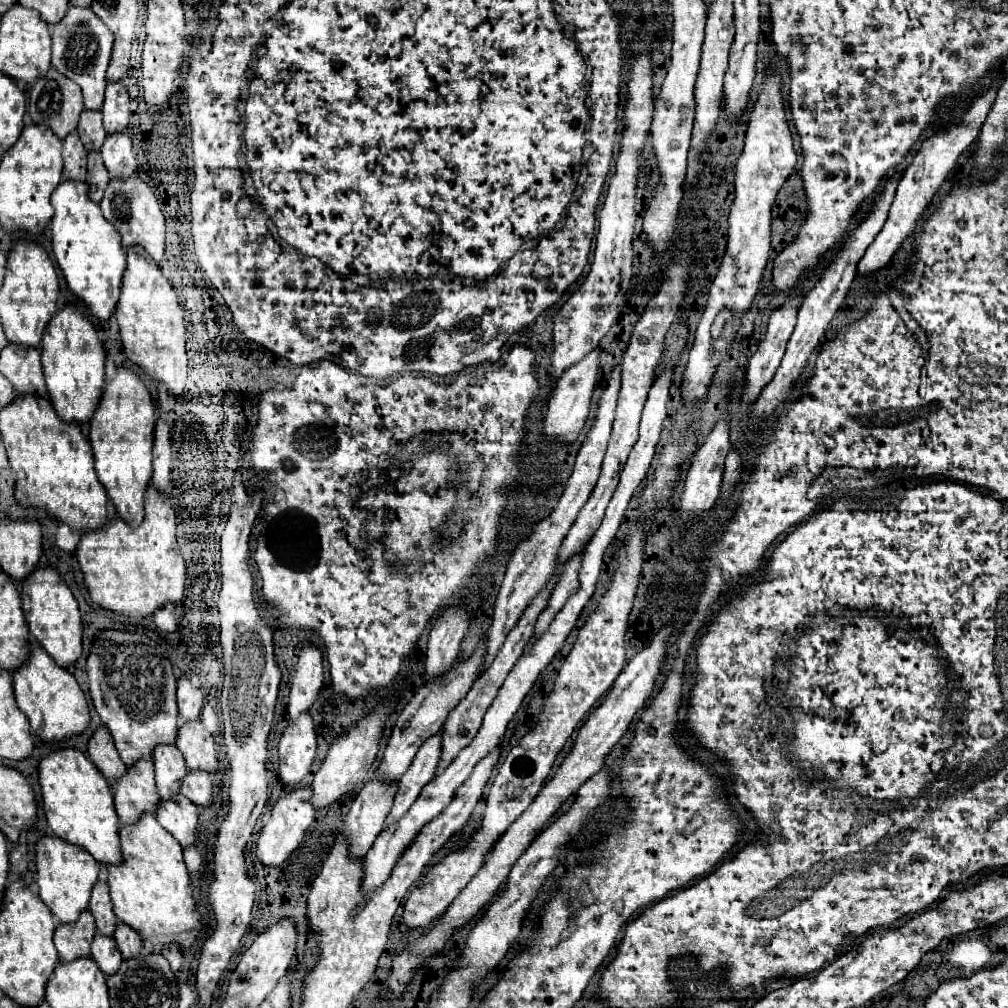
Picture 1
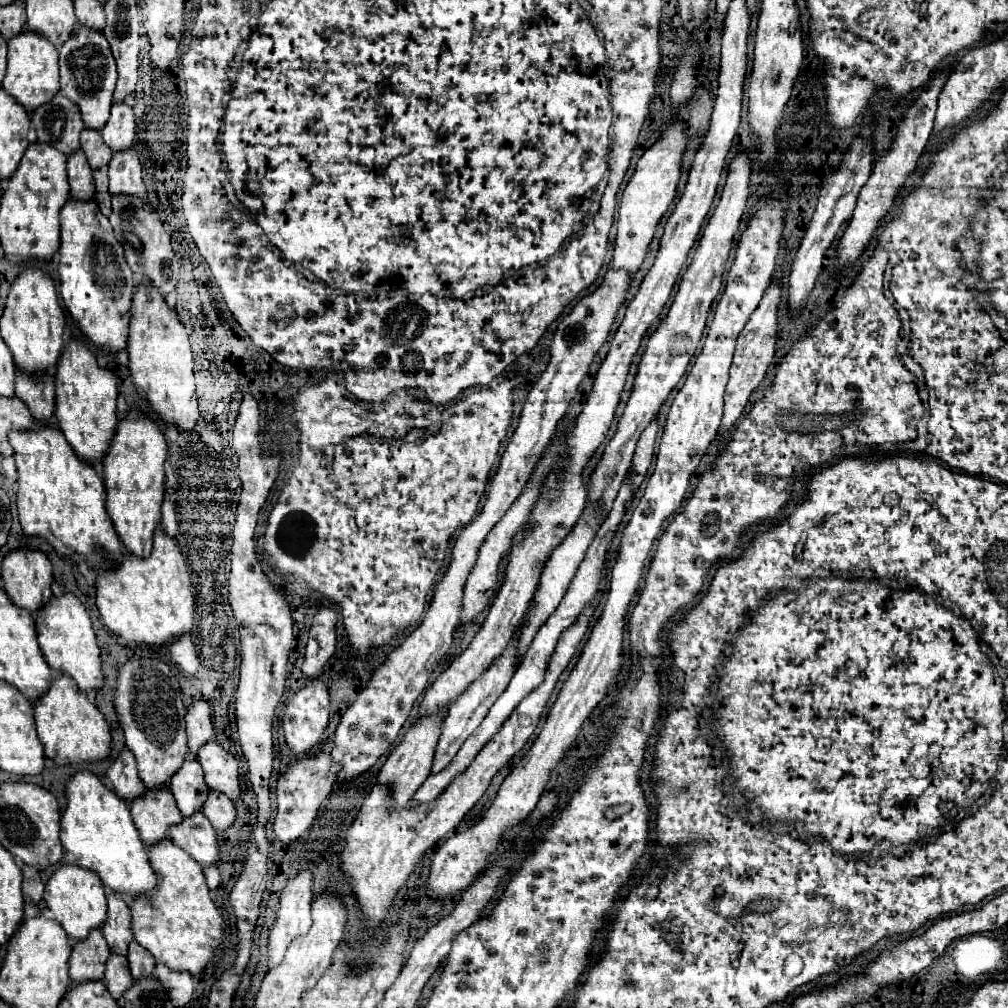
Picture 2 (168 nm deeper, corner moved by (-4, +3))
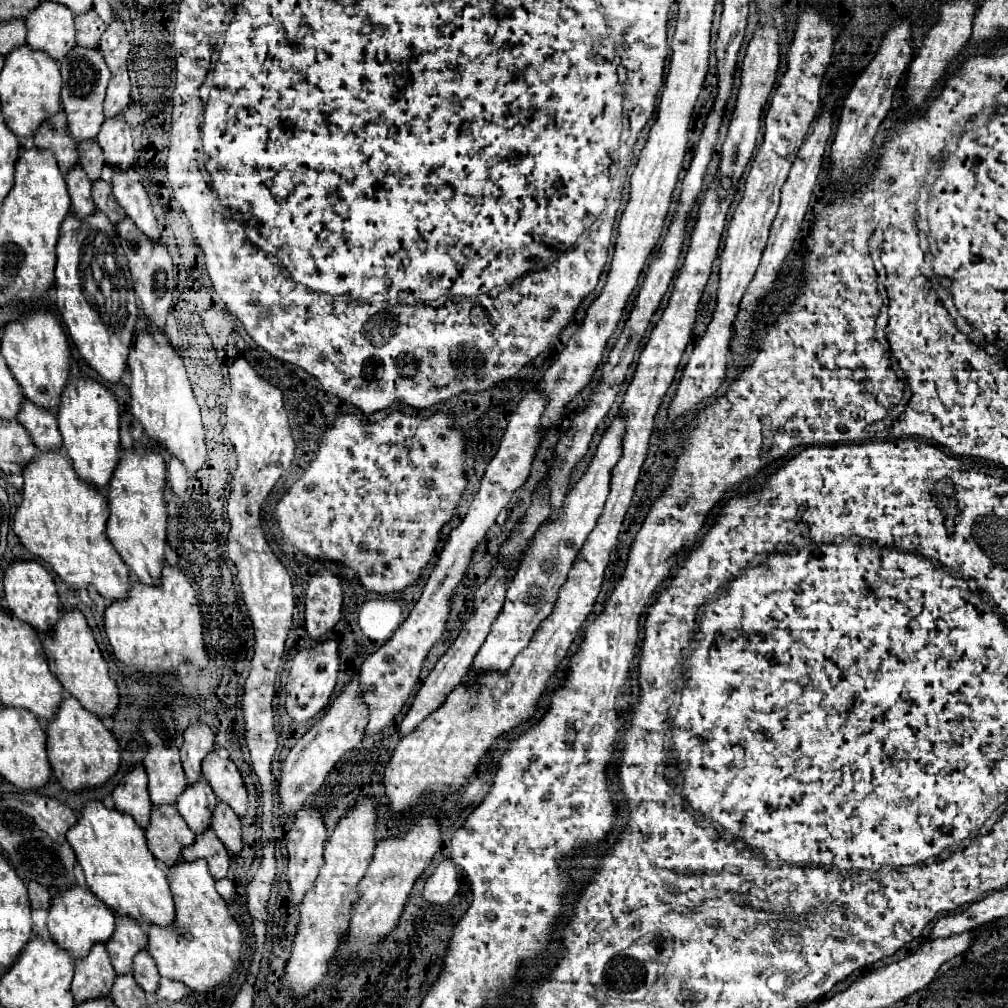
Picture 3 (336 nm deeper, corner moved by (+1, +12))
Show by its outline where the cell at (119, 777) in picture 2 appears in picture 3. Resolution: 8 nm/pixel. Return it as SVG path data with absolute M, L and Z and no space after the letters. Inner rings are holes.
M132 765L132 769L124 775L124 779L116 785L114 803L120 811L132 815L140 827L148 825L150 819L150 797L148 797L148 781L142 765Z

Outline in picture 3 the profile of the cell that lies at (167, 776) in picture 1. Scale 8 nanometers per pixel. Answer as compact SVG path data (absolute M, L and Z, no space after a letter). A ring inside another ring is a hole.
M198 777L198 779L200 781L186 785L186 789L178 795L178 801L176 801L178 813L184 817L184 821L194 833L200 833L206 827L210 827L208 817L212 815L212 809L216 807L216 801L218 801L208 781L204 777Z

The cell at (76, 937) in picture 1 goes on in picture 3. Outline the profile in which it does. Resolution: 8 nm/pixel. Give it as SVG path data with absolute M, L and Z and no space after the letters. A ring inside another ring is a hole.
M92 945L90 953L84 959L76 959L74 979L72 979L72 995L74 1001L86 1001L88 997L110 995L110 987L116 973L112 969L108 951L104 945Z

